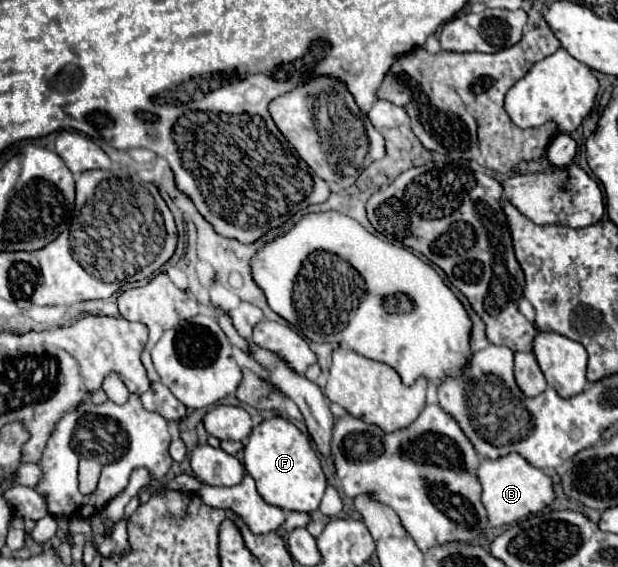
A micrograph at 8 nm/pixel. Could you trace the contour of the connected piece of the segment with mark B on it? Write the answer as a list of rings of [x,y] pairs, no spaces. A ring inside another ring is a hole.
[[[509,453],[501,459],[495,459],[495,461],[483,459],[477,475],[483,485],[481,501],[489,513],[491,527],[509,525],[517,519],[531,515],[531,513],[539,513],[555,501],[553,479],[547,473],[543,473],[541,469],[533,467],[527,459],[519,457],[519,453]]]

